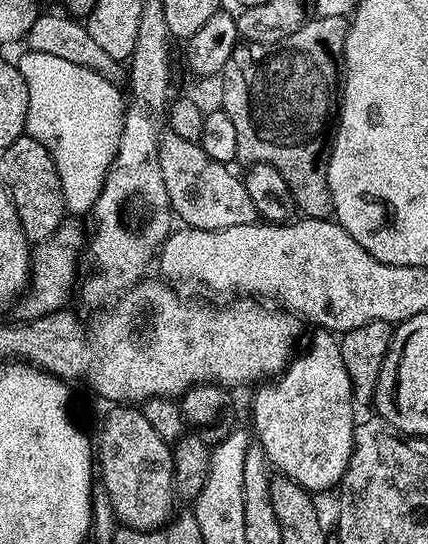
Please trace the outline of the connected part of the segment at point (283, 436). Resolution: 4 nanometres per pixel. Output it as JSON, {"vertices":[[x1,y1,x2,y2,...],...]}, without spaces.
{"vertices":[[318,331,310,341,311,349,291,360,290,364,278,374,277,378,263,384,262,389,254,397,254,429,253,436,257,444,266,452,273,468,283,477,309,491,319,495,325,489,341,486,342,476,350,462,354,450,354,426,356,402,352,383,348,379,348,367,344,367,344,355,339,338,330,331]]}

